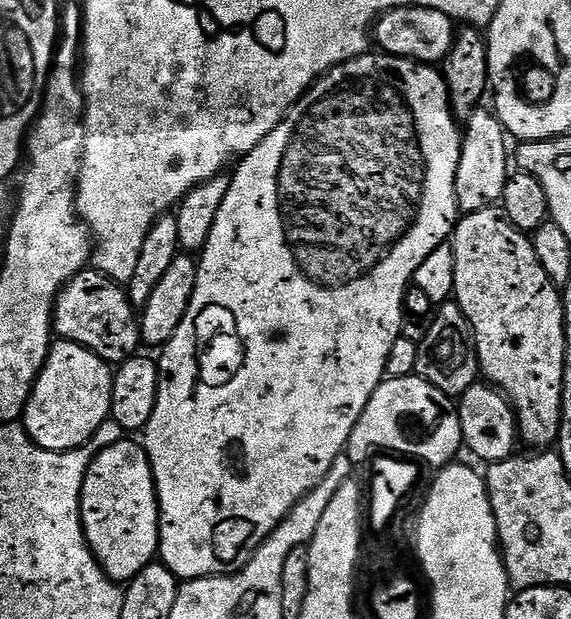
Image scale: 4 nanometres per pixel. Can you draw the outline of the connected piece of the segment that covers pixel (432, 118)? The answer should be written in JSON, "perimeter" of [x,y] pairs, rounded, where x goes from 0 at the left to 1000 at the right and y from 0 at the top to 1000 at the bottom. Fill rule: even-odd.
{"perimeter":[[[644,84],[618,97],[601,100],[595,107],[585,107],[581,113],[560,123],[550,139],[541,141],[511,168],[503,186],[485,200],[485,207],[478,207],[478,213],[471,213],[471,220],[464,220],[464,226],[457,226],[457,233],[450,233],[450,239],[427,249],[413,267],[420,268],[413,271],[412,281],[403,283],[401,310],[394,310],[394,323],[387,323],[387,342],[380,342],[380,355],[373,355],[366,388],[357,394],[352,415],[347,418],[349,444],[338,472],[338,485],[331,491],[331,504],[324,504],[324,517],[317,517],[317,530],[310,530],[310,536],[303,536],[303,543],[291,559],[284,561],[280,572],[285,574],[277,574],[278,645],[271,648],[268,672],[261,672],[254,700],[249,703],[252,708],[247,708],[247,719],[257,729],[257,740],[264,745],[264,761],[271,771],[271,800],[278,803],[277,900],[285,913],[299,919],[313,935],[382,934],[415,927],[420,921],[429,919],[440,900],[450,892],[450,885],[496,845],[504,827],[566,774],[569,763],[576,763],[576,756],[583,756],[583,743],[590,743],[590,737],[602,732],[632,666],[639,666],[653,633],[674,614],[681,567],[706,538],[706,480],[715,462],[722,460],[730,433],[737,433],[737,420],[744,420],[744,414],[751,414],[751,407],[758,407],[767,397],[778,396],[797,376],[797,360],[807,351],[804,325],[797,315],[797,292],[800,291],[800,271],[807,258],[809,237],[807,204],[792,179],[790,158],[783,153],[783,132],[776,128],[774,118],[760,105],[746,100],[725,100],[715,94],[697,94],[669,84]]]}

